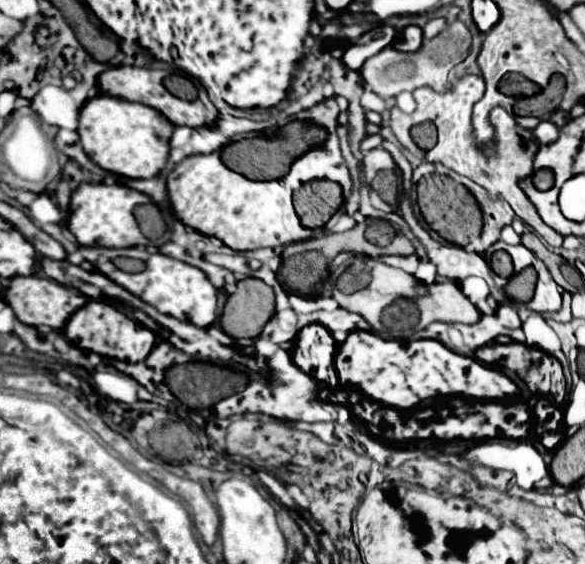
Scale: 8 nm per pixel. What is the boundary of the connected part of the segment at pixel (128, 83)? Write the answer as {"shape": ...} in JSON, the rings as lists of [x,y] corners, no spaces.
{"shape":[[[112,67],[108,71],[104,71],[98,77],[98,85],[102,87],[104,93],[114,95],[114,97],[122,97],[128,101],[138,101],[144,103],[148,107],[154,107],[156,111],[160,111],[172,125],[186,125],[186,127],[204,127],[216,121],[218,117],[218,109],[214,107],[214,103],[208,99],[208,95],[204,91],[200,91],[198,101],[182,101],[178,97],[174,97],[166,87],[164,87],[164,77],[166,71],[162,69],[144,69],[144,67]]]}

